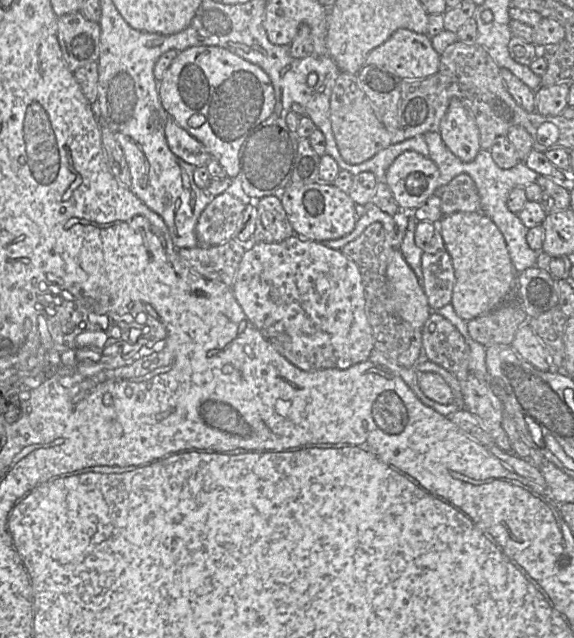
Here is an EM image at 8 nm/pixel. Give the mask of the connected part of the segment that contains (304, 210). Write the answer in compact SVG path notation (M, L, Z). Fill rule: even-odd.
M316 182L305 185L289 185L278 196L295 232L307 240L317 242L335 240L351 233L359 218L359 206L348 193L341 191L333 184Z

